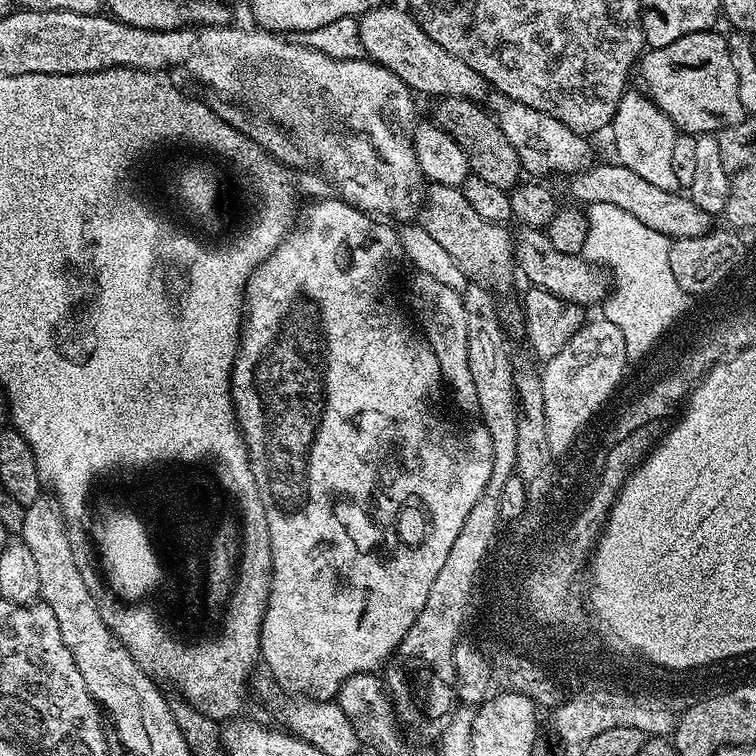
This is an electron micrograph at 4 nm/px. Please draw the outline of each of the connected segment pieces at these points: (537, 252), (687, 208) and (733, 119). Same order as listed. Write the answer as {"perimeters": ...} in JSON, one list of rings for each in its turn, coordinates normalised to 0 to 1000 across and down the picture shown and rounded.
{"perimeters":[[[[684,300],[680,307],[680,344],[690,358],[698,364],[698,376],[706,381],[716,381],[753,402],[779,405],[792,403],[807,385],[807,365],[771,339],[743,336],[743,331],[733,327],[728,320],[724,306],[713,302]]],[[[788,214],[782,222],[750,234],[753,257],[759,263],[769,265],[769,267],[762,267],[772,272],[786,269],[807,269],[817,278],[844,288],[851,299],[868,304],[870,310],[888,313],[889,317],[929,313],[943,303],[943,284],[923,275],[909,258],[901,257],[898,253],[876,251],[873,243],[854,241],[854,235],[839,230],[839,225],[833,225],[827,217],[808,216]]],[[[947,40],[914,42],[897,50],[897,56],[886,56],[886,61],[853,67],[844,81],[844,101],[847,95],[857,131],[864,132],[873,147],[880,148],[889,165],[901,176],[919,181],[930,180],[931,176],[946,177],[958,169],[970,169],[985,156],[981,130],[976,124],[976,98],[971,93],[963,54],[950,44]]]]}

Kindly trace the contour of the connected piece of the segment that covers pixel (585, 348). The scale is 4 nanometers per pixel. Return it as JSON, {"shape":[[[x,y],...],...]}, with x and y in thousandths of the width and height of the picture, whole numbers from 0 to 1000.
{"shape":[[[790,421],[779,422],[738,463],[738,468],[731,476],[724,478],[718,483],[717,496],[720,499],[720,520],[722,521],[722,581],[730,586],[730,594],[737,601],[745,601],[757,586],[767,577],[767,570],[783,556],[783,549],[803,532],[810,524],[810,517],[820,508],[820,501],[825,497],[825,485],[832,485],[833,478],[828,468],[828,454],[823,444],[823,438],[810,426]]]}

